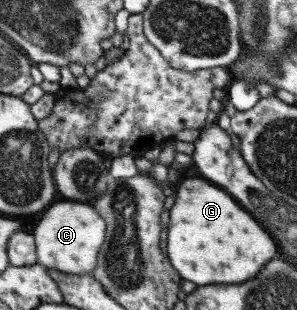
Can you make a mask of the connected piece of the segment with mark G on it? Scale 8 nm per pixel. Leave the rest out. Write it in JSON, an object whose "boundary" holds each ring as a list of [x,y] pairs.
{"boundary":[[[187,179],[177,185],[175,205],[171,209],[169,221],[169,239],[167,239],[167,255],[171,265],[179,271],[179,275],[187,281],[197,285],[211,285],[211,283],[243,283],[261,271],[261,267],[273,259],[277,253],[277,245],[273,237],[247,213],[243,211],[235,199],[213,187],[203,179]]]}

